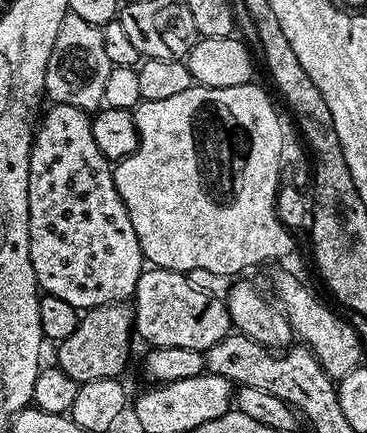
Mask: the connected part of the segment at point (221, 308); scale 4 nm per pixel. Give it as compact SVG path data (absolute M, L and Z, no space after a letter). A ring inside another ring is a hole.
M146 268L137 281L136 301L137 305L132 306L136 336L150 341L148 344L153 347L181 347L204 351L215 347L219 339L229 336L231 332L228 304L220 297L212 297L191 287L188 276L177 273L174 269Z

